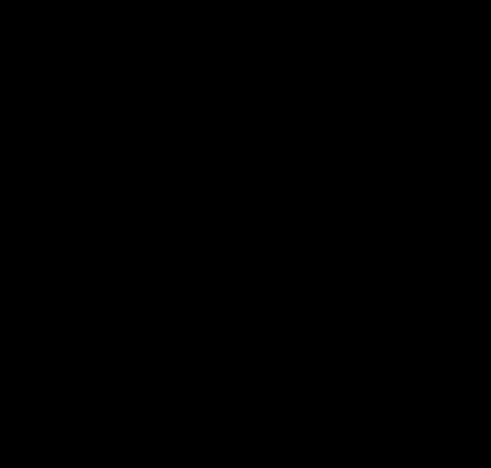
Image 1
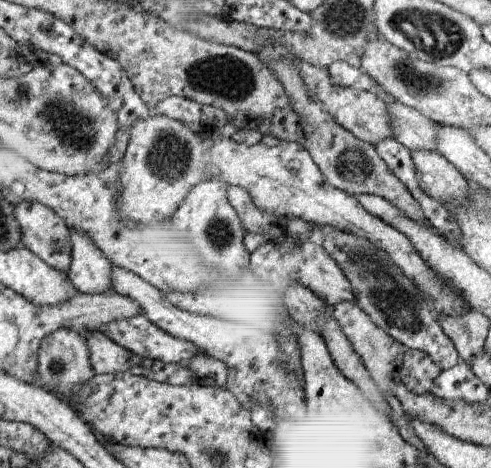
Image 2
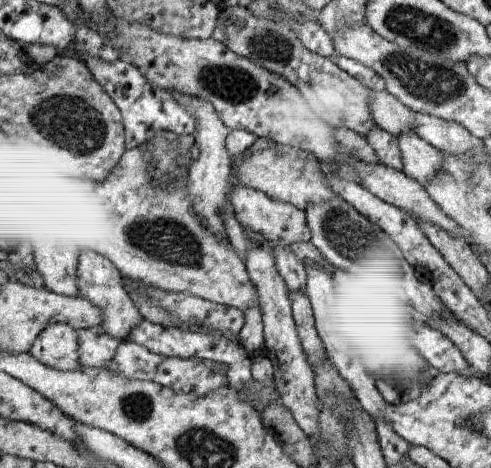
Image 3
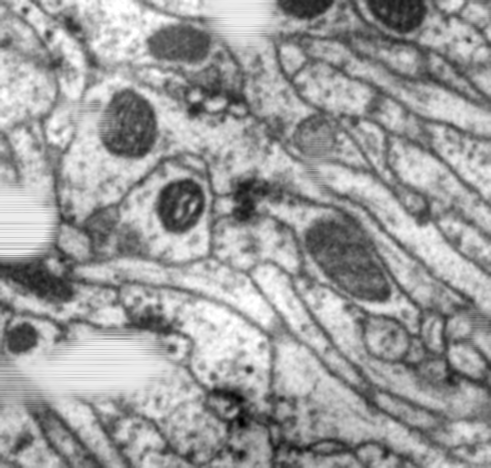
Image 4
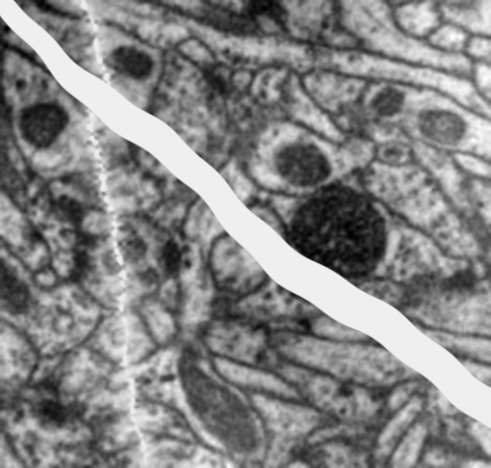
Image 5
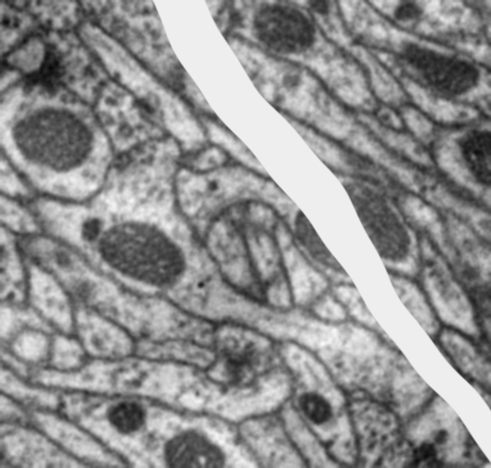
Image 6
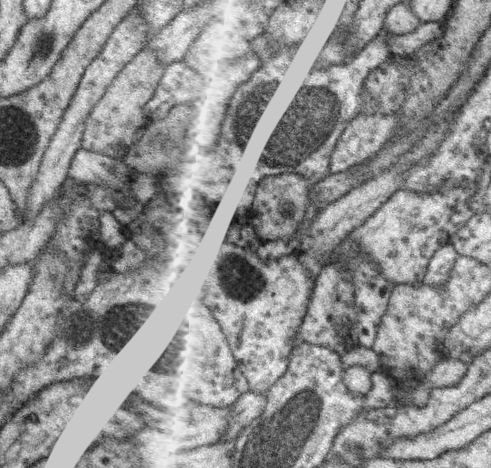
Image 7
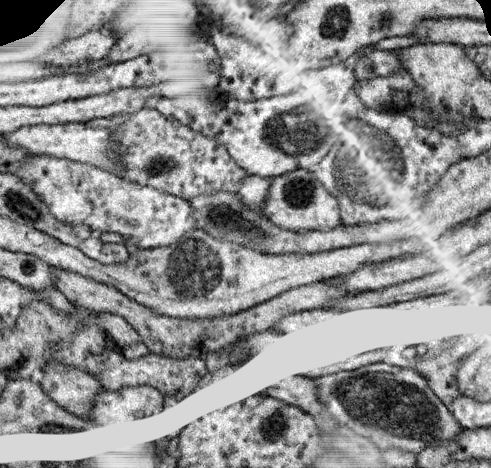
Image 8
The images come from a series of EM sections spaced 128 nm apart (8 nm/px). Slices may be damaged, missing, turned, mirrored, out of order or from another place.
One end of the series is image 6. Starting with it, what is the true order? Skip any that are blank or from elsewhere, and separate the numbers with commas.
6, 3, 2, 4, 7, 5, 8

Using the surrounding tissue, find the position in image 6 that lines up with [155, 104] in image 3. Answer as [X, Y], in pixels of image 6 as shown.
[138, 114]

